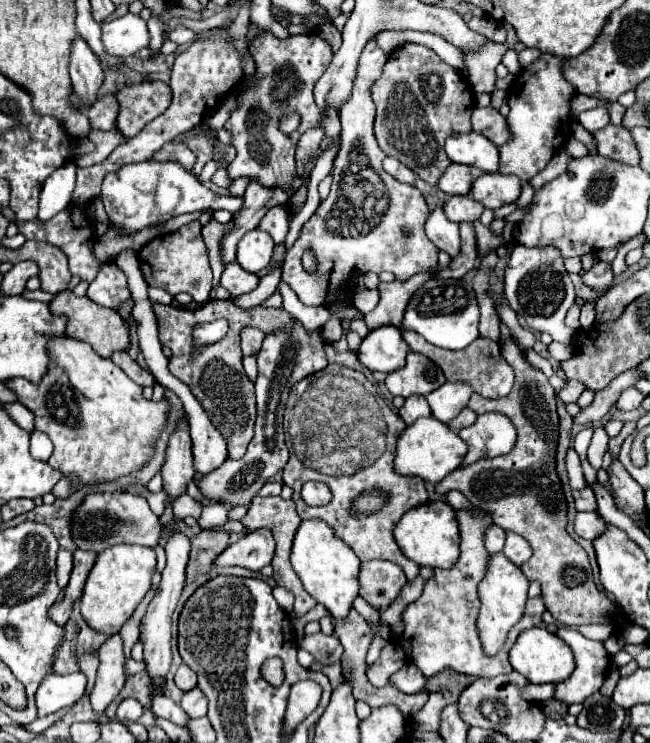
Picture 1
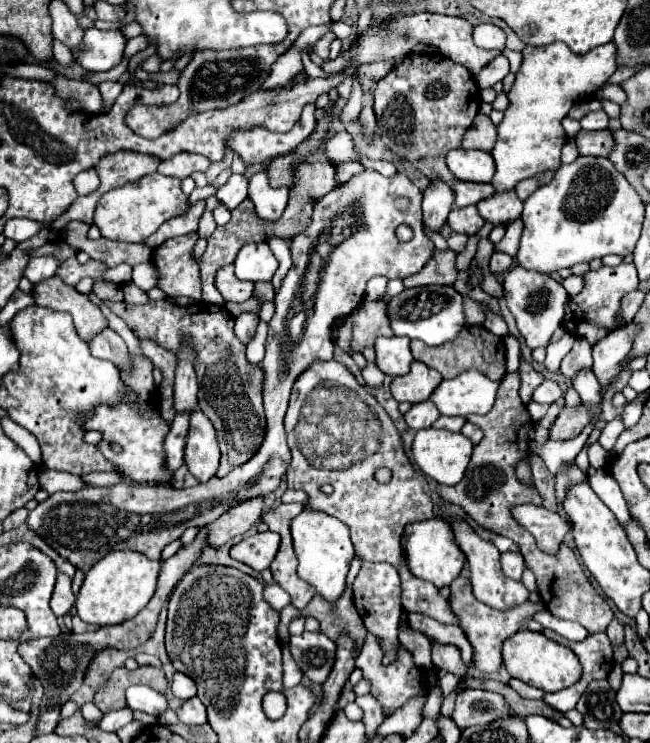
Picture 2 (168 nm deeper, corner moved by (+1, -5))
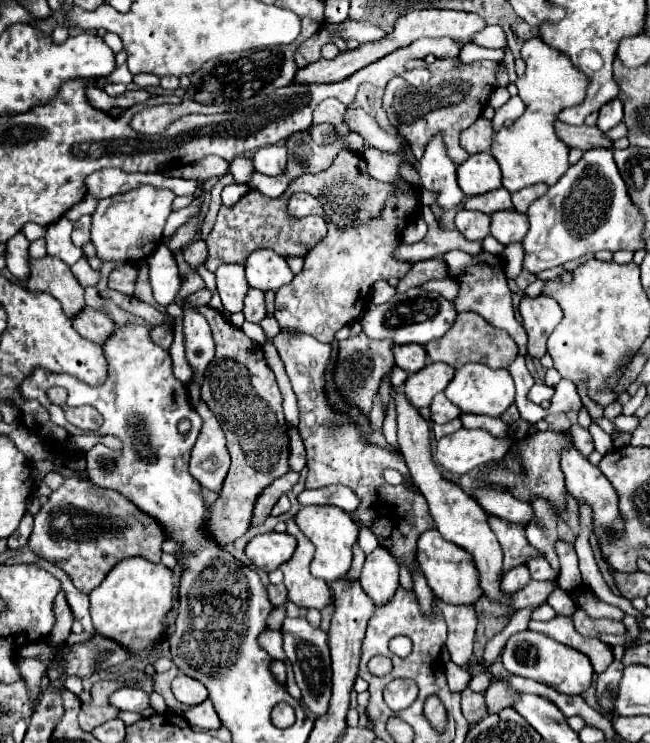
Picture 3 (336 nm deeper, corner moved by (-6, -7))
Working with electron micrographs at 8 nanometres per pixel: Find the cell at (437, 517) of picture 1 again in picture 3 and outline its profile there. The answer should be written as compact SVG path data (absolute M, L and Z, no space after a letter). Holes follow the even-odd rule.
M431 528L431 530L423 532L423 536L419 536L417 560L421 564L421 570L427 578L429 588L445 604L475 604L483 596L483 590L479 586L479 572L477 572L477 566L475 566L471 554L467 550L447 542L445 538L441 538L441 534L435 528Z

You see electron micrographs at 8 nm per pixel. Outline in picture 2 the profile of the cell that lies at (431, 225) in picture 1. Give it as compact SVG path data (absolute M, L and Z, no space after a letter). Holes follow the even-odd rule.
M432 182L430 188L424 192L422 200L422 214L424 214L424 226L432 232L442 232L442 226L446 224L448 212L454 206L454 194L446 182Z

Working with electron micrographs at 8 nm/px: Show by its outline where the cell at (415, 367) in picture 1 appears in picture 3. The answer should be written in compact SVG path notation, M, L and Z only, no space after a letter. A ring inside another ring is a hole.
M429 362L423 370L411 374L403 384L403 392L415 408L429 406L437 392L443 392L451 382L455 368L445 362Z

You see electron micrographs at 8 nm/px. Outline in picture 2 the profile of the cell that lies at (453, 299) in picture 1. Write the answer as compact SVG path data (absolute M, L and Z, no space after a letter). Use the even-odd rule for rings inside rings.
M422 286L410 288L388 300L388 318L396 336L408 336L426 342L428 346L442 346L454 342L466 326L464 296L454 286Z

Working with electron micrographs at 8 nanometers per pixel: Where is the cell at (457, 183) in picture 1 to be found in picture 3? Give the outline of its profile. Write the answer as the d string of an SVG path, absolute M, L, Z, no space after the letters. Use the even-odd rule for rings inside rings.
M499 188L499 190L487 192L483 196L467 198L465 208L467 210L479 210L483 214L493 214L499 210L513 210L513 204L511 204L511 194L505 188Z

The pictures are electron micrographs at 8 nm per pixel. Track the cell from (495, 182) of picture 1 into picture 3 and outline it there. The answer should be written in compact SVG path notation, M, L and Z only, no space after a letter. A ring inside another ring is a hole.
M495 212L491 216L491 236L497 238L503 246L521 242L527 234L527 216L519 212Z

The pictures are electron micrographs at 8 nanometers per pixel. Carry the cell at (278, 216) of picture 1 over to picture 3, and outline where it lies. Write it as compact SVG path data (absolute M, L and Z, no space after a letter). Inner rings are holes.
M273 144L267 148L259 148L253 156L255 170L267 176L277 176L283 172L283 164L287 162L287 148L283 144Z

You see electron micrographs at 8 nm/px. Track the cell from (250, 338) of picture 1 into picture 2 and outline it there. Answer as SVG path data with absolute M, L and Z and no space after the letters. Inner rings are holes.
M240 314L236 318L236 326L234 326L234 334L236 338L240 338L240 342L244 342L244 346L248 346L256 334L256 326L258 326L258 316L254 314Z

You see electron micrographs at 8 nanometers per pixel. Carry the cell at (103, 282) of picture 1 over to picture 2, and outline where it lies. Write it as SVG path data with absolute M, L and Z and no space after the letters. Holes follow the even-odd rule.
M128 264L108 268L108 270L104 270L102 278L108 280L108 282L114 282L114 284L128 284L130 278L132 278L132 268Z

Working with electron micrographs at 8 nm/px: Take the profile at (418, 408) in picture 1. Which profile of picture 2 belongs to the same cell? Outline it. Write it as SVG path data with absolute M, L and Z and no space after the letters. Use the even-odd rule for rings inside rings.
M426 400L426 402L418 402L414 404L406 414L404 420L412 430L422 430L422 428L430 428L434 420L440 418L440 412L436 410L436 406Z

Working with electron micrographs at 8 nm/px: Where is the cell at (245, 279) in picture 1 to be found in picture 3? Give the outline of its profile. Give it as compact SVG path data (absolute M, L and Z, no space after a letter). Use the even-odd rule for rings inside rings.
M223 264L215 270L217 278L217 292L221 296L223 308L229 312L241 312L243 310L243 296L247 294L247 280L245 280L245 268L239 264Z

